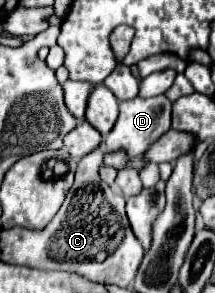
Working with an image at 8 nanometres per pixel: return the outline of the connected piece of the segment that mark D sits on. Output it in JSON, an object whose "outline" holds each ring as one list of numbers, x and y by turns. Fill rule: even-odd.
{"outline":[[160,94,160,96,152,96,152,98,132,98,126,102,120,102,120,116,116,120,116,126,112,128,112,132,106,136,104,144,108,148,108,152,120,150,124,148,128,152,128,162,130,166,134,166,136,170,140,170,144,164,148,164,144,160,144,152,164,134,170,130,170,116,172,116,172,102]]}

